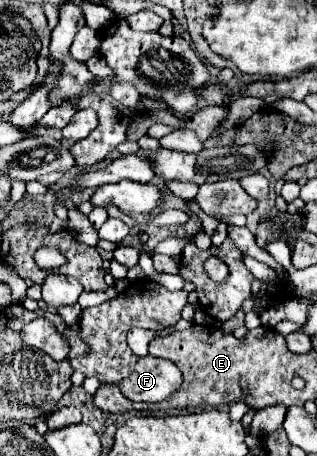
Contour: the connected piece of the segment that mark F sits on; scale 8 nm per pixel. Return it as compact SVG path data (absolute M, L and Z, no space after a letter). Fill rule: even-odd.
M138 280L132 282L122 294L116 298L102 302L92 308L84 308L80 314L80 332L82 332L82 342L88 348L88 354L72 358L74 362L78 360L78 370L84 376L96 376L100 382L110 382L120 388L120 392L130 398L132 402L160 402L166 400L176 388L182 384L182 372L168 360L154 358L154 356L136 356L128 342L126 334L140 326L148 330L164 330L174 326L182 316L182 308L188 302L188 292L170 292L162 284L154 280Z

